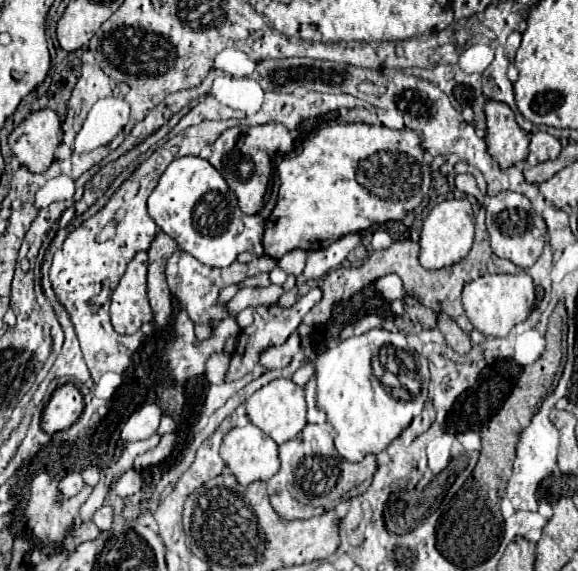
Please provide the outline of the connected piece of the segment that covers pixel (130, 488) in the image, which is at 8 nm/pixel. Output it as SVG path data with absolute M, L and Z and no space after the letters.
M136 470L124 472L124 474L116 480L116 486L114 486L116 494L118 494L122 500L138 494L140 488L142 488L142 478L140 478L140 474L138 474Z

